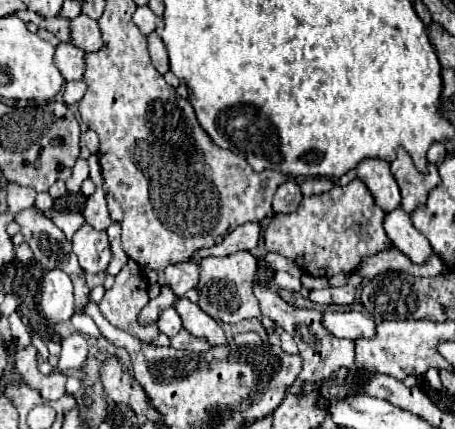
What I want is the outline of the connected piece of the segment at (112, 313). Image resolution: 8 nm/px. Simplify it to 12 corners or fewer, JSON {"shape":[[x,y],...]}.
{"shape":[[128,258],[116,284],[98,302],[112,326],[150,344],[156,322],[138,322],[148,304],[148,280]]}

